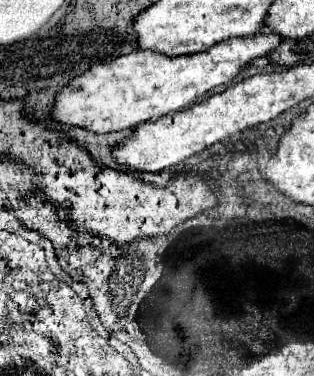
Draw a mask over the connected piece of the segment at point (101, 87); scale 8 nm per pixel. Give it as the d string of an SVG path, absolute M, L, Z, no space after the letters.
M258 33L254 37L240 37L240 39L228 39L204 53L192 53L192 55L180 55L176 59L168 59L168 55L156 55L154 51L132 51L128 55L122 55L108 63L96 63L86 73L76 77L68 87L56 95L56 103L52 109L52 117L60 123L78 125L94 133L110 133L110 131L122 131L128 127L136 127L144 121L154 121L162 115L176 113L204 97L208 91L212 91L218 85L232 83L254 59L268 55L282 43L282 35L276 33Z

